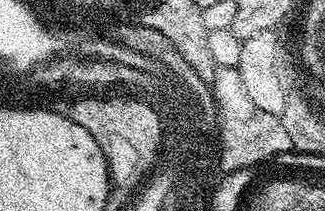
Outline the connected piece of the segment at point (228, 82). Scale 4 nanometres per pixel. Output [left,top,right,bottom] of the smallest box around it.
[209,66,292,167]

